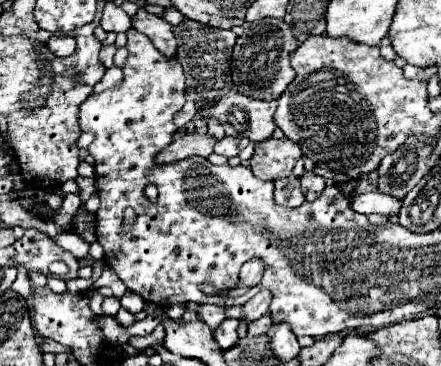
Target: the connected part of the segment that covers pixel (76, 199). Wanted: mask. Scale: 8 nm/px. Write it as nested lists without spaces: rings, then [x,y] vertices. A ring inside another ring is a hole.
[[[69,193],[69,195],[65,195],[63,205],[61,205],[61,209],[59,209],[59,225],[57,225],[57,227],[65,229],[65,231],[71,231],[71,227],[67,227],[67,219],[71,219],[71,215],[75,215],[75,211],[77,211],[79,207],[81,207],[81,197],[79,197],[79,193]]]

